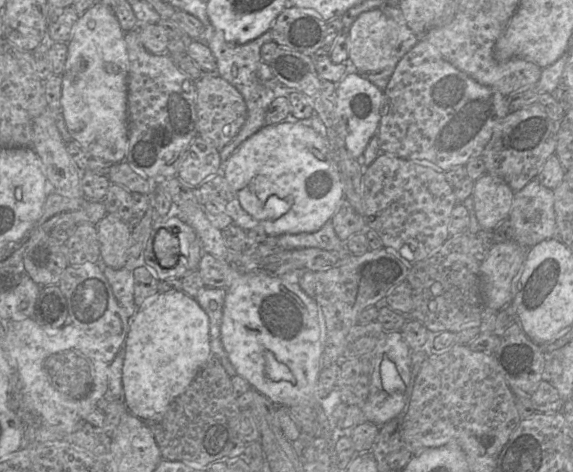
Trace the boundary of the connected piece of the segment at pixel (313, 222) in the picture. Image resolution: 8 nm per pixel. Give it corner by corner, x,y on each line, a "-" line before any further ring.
289,118
285,121
282,121
278,124
274,125
264,125
258,132
253,134
251,137
249,137
247,140
245,140
236,150
235,152
229,157
229,159
223,163
222,165
222,171
221,173
224,175
226,180
228,181
230,188
231,188
231,200
227,204
227,214
232,218
233,223
244,229
245,231
248,231
252,228
255,227
261,227
264,229
267,235
272,235
272,236
280,236
283,234
298,234
298,233
305,233
305,232
315,232
318,231
327,223
328,221
331,220
332,216
335,214
339,206
341,205
342,201
345,198
345,189
344,189
344,182
342,179
341,172
337,166
337,164
331,159
330,153
328,152
328,147
327,147
327,128
326,128
326,138
323,138
319,133
317,133
308,123
307,121
300,121
296,120
293,118

